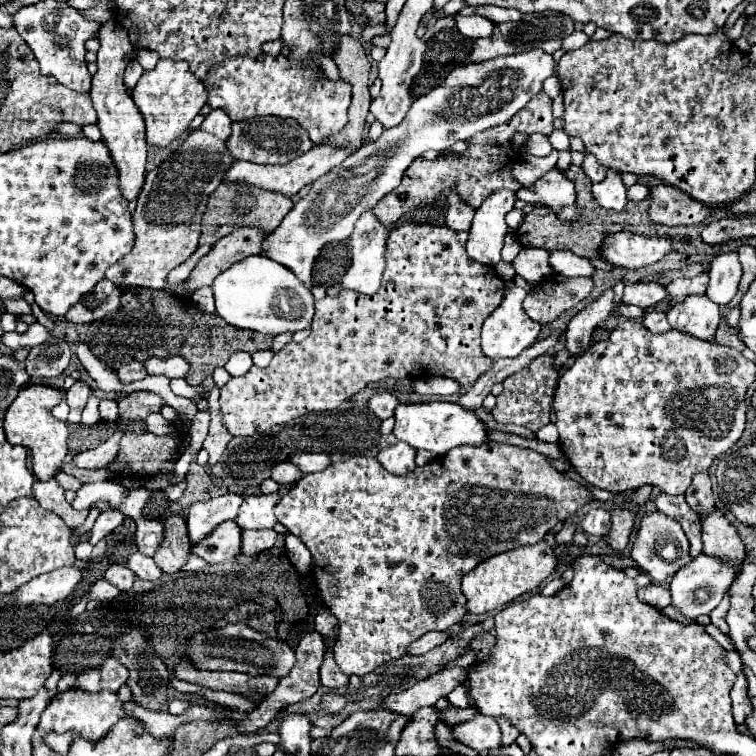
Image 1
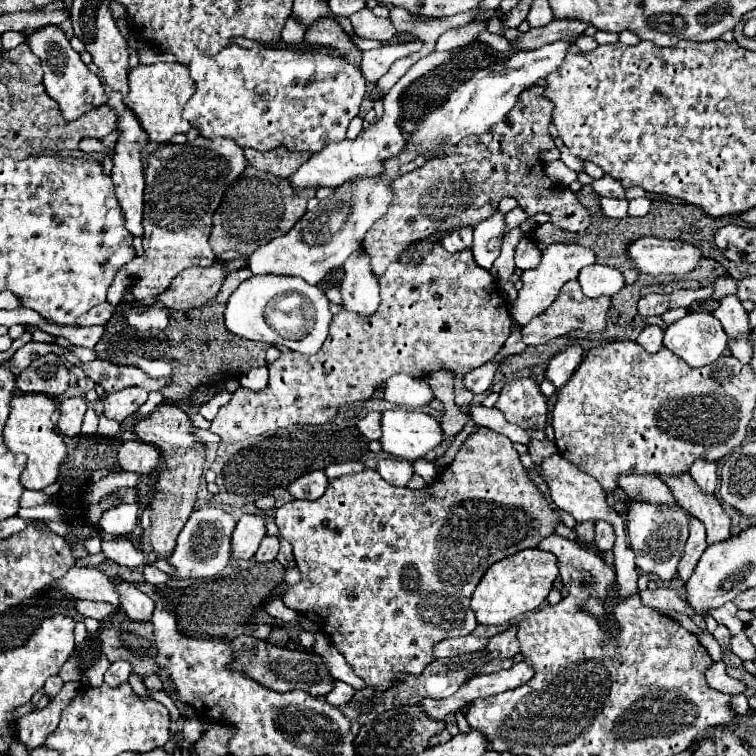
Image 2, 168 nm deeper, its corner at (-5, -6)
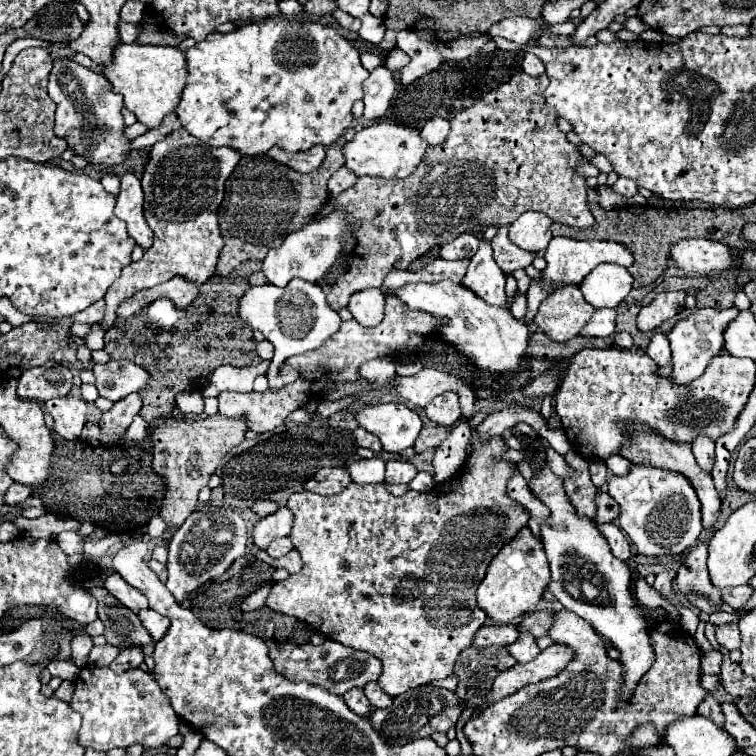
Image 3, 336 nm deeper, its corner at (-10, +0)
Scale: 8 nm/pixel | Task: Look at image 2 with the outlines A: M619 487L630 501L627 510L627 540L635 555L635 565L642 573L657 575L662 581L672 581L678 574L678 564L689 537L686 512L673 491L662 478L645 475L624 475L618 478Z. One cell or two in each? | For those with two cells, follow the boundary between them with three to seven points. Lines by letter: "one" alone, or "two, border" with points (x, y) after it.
A: two, border (630, 501), (640, 498), (657, 505), (680, 508)

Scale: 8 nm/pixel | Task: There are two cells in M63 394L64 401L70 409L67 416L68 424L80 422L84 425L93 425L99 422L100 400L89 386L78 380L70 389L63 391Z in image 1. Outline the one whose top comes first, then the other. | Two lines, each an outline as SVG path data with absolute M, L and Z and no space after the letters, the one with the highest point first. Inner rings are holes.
M79 380L70 389L63 391L64 401L67 402L67 406L70 409L67 416L68 424L79 423L81 421L83 408L85 408L91 393L92 389Z
M92 392L88 397L85 408L83 408L82 419L80 423L84 423L84 425L93 425L95 423L98 423L100 420L100 414L98 409L99 404L100 400Z

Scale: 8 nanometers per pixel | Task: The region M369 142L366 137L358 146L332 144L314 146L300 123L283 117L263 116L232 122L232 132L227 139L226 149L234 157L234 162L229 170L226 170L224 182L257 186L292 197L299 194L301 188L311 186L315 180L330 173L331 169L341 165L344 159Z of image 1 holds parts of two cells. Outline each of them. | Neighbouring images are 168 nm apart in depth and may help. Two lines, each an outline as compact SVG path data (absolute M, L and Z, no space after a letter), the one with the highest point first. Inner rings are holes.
M263 116L251 120L232 122L232 132L227 139L226 149L234 160L247 161L256 165L284 165L289 161L307 153L314 147L307 132L300 123L283 117Z
M366 137L358 146L345 145L336 146L332 144L322 144L311 147L307 153L295 157L295 159L284 163L284 165L256 165L242 160L234 160L229 170L226 170L224 182L236 182L237 184L246 184L257 186L260 189L279 192L286 197L299 194L301 188L311 186L315 180L320 179L323 175L330 173L331 169L341 165L344 159L353 155L354 152L364 147L370 140Z

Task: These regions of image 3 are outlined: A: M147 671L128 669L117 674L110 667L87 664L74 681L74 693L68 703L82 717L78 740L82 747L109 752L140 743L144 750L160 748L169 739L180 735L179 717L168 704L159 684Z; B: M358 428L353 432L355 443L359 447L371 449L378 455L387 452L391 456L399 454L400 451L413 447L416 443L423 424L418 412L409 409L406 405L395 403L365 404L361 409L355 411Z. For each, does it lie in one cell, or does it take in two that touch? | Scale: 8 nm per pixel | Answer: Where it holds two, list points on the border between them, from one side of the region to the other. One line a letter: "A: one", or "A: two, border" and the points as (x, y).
A: one
B: two, border (358, 428), (364, 428), (374, 435), (381, 443), (384, 451)

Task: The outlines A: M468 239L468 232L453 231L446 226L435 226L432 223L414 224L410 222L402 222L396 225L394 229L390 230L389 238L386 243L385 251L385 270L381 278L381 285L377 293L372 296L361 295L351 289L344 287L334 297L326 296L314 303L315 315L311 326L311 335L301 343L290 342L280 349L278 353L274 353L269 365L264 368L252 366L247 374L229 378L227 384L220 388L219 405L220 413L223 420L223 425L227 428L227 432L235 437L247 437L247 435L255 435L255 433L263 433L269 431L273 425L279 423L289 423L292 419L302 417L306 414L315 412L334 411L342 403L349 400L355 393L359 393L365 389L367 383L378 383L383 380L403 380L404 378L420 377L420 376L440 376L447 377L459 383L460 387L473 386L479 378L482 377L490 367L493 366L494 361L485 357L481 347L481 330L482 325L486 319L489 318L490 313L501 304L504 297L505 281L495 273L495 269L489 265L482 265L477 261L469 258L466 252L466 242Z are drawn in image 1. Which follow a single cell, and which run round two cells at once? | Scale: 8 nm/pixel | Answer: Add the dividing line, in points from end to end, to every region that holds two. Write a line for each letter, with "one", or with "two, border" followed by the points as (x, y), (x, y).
A: one

